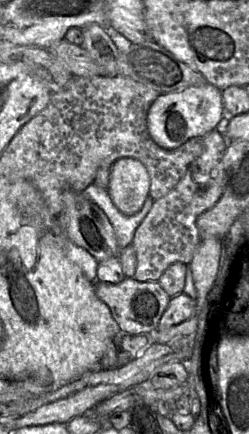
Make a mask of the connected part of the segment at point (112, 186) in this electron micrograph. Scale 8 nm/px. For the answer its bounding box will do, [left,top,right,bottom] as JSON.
[108,158,150,213]

